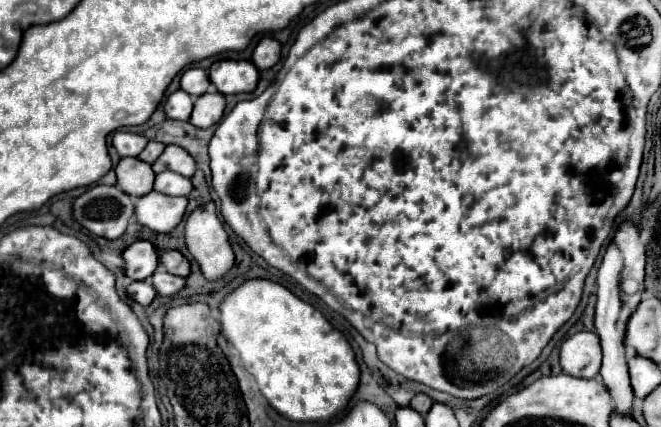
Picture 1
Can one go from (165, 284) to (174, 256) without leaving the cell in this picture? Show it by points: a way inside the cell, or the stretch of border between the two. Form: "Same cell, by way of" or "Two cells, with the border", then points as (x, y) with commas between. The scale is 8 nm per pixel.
Two cells, with the border (160, 266), (163, 266), (169, 273), (172, 273), (173, 275), (186, 278)

